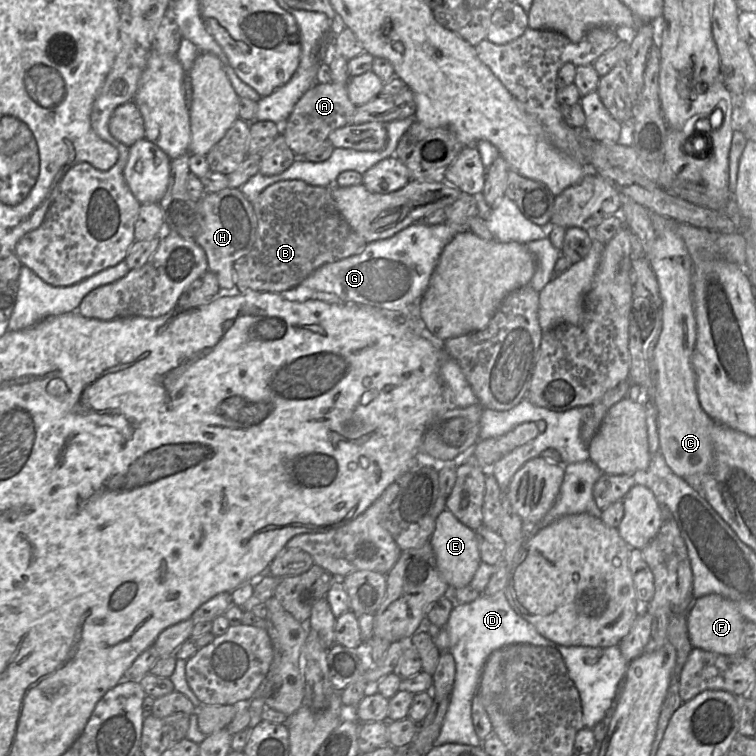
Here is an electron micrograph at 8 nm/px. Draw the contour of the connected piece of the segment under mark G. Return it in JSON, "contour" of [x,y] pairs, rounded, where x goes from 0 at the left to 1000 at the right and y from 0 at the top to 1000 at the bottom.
{"contour":[[[550,294],[516,315],[487,321],[484,328],[475,336],[426,351],[397,377],[417,385],[434,388],[442,394],[438,401],[534,411],[541,403],[554,398],[562,389],[587,328],[602,311],[603,308],[590,295],[562,298],[558,294]]]}

